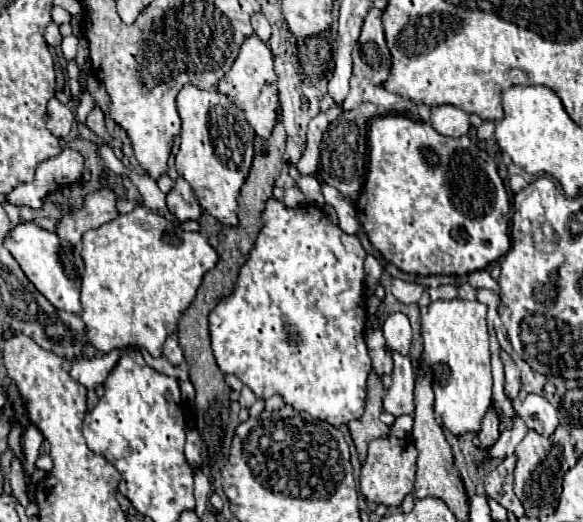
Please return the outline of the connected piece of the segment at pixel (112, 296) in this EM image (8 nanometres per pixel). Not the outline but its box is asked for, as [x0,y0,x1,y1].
[82,206,218,356]

